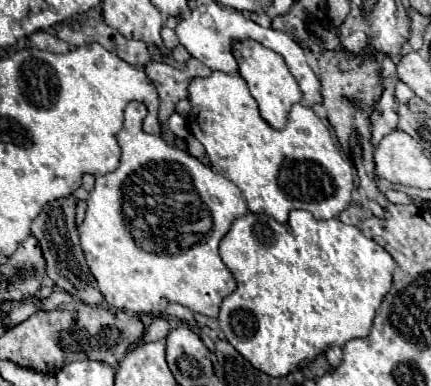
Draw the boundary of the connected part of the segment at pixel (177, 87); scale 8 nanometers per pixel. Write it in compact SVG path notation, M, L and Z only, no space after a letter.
M189 58L185 70L177 70L163 62L149 62L145 66L145 72L153 80L153 84L157 86L157 92L159 92L159 102L161 102L159 120L161 122L167 122L167 118L175 112L177 102L181 98L187 98L187 88L193 78L211 74L211 70L195 58Z

